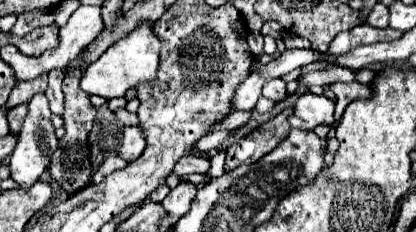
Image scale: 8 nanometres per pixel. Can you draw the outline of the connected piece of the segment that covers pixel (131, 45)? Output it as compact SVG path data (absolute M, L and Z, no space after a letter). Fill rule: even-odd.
M142 24L130 36L126 36L124 40L118 40L114 46L110 46L92 66L86 68L86 72L80 80L80 88L90 96L94 94L94 96L102 96L106 100L124 96L126 90L156 78L158 58L160 58L160 40L154 36L150 24Z

